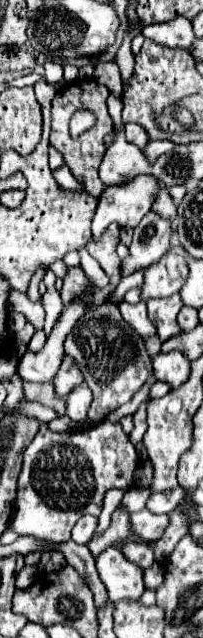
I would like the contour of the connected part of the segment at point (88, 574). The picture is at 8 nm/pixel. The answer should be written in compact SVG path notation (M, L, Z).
M67 541L67 543L59 543L57 551L61 551L67 559L67 563L75 569L79 569L79 573L83 575L83 579L87 581L93 597L95 597L95 605L101 607L105 605L109 599L107 599L107 591L97 575L97 569L95 569L95 557L91 555L89 547L87 545L81 545L81 543L75 543L75 541Z

